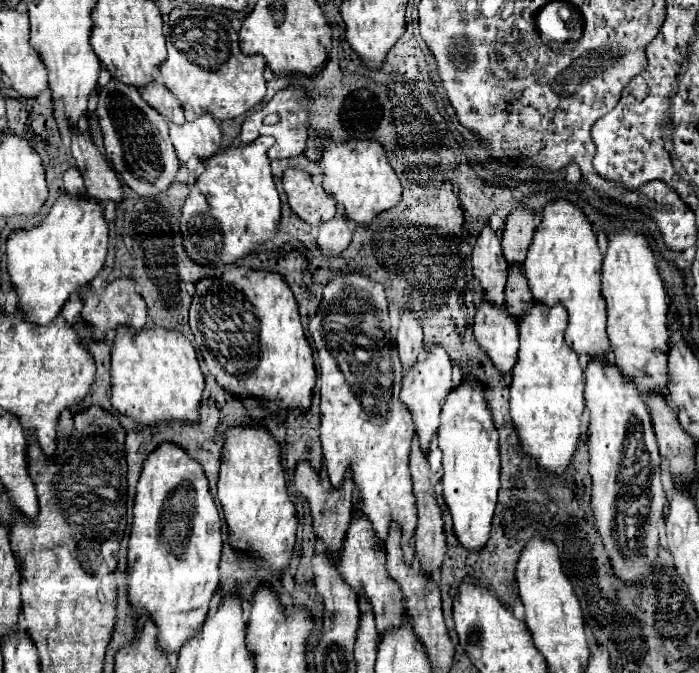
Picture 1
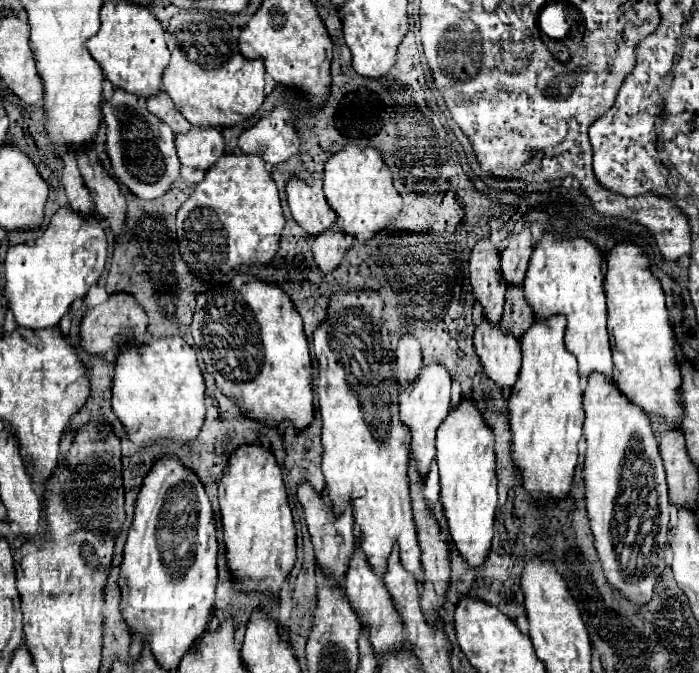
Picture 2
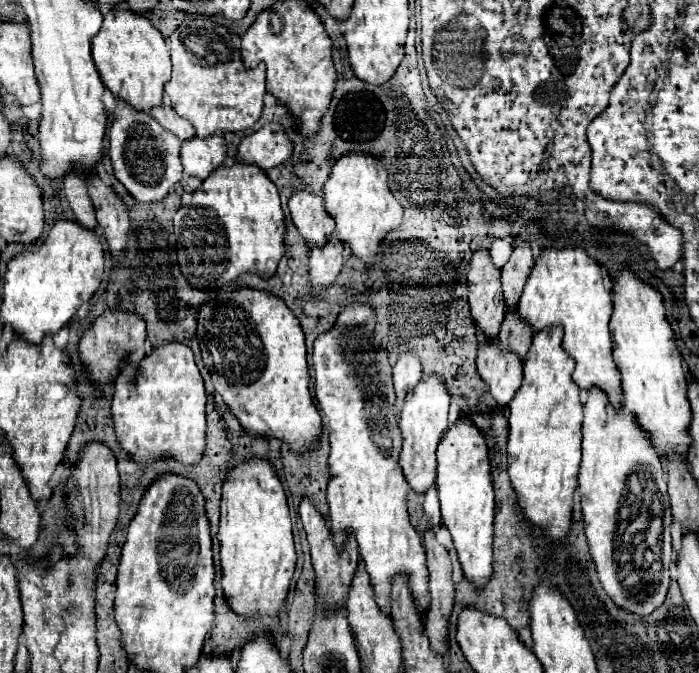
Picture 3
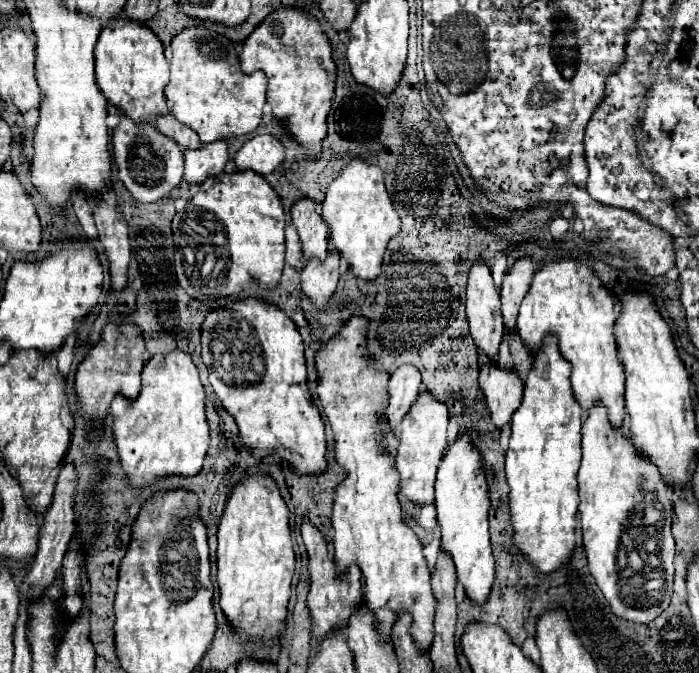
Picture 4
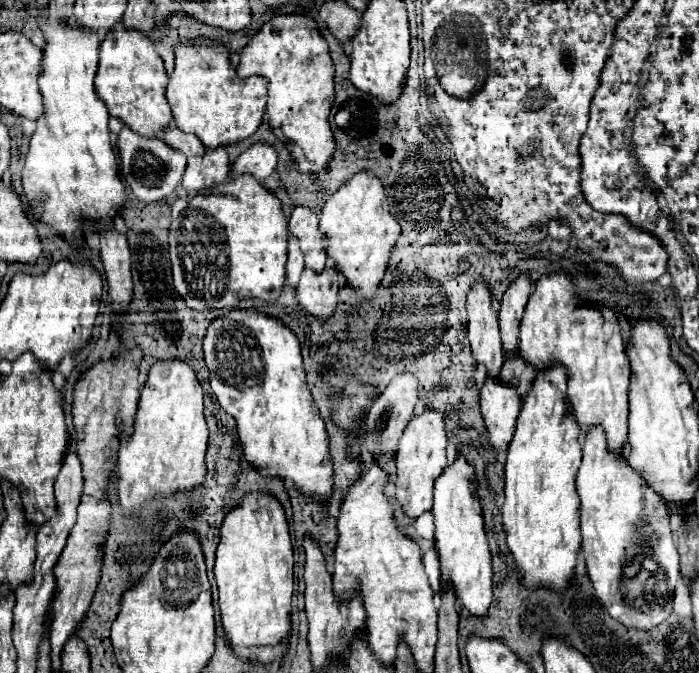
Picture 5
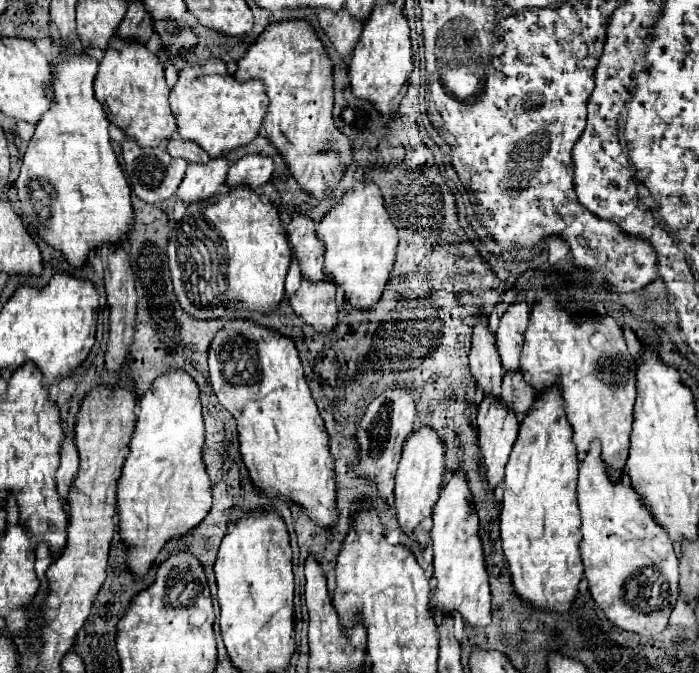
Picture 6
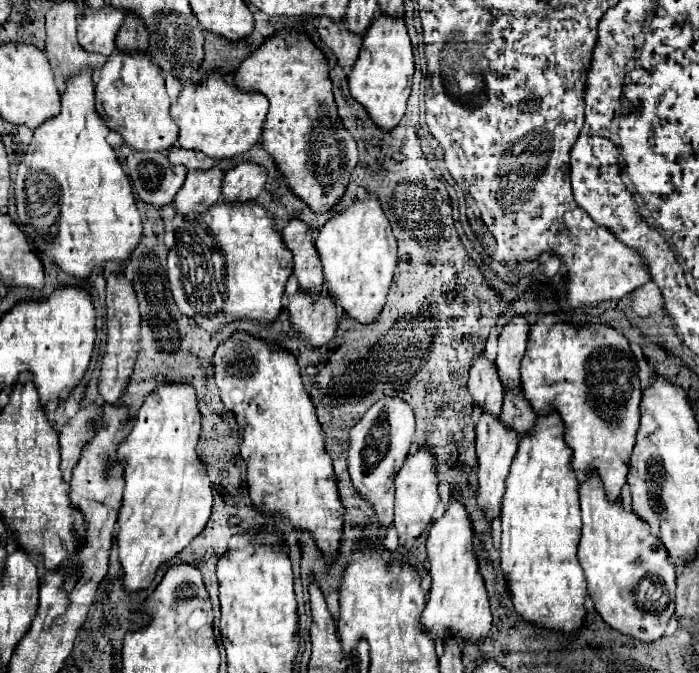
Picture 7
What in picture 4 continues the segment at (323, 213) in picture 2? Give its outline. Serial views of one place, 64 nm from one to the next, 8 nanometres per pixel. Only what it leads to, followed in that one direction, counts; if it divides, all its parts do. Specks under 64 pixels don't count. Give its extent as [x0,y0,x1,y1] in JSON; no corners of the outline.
[290,198,328,258]

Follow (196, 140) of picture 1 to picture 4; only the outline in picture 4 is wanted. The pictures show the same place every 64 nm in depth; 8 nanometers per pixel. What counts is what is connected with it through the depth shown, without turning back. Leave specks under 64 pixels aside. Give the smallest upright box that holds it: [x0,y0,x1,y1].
[184,140,228,184]

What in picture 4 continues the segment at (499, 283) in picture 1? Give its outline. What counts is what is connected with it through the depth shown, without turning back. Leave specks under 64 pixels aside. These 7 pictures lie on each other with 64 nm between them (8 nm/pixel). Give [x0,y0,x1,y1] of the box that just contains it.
[466,260,504,360]

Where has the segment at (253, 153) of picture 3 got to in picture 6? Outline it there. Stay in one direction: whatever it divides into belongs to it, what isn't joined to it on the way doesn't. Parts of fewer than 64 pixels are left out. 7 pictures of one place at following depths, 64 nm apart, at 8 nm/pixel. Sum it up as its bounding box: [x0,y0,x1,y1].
[228,154,274,188]

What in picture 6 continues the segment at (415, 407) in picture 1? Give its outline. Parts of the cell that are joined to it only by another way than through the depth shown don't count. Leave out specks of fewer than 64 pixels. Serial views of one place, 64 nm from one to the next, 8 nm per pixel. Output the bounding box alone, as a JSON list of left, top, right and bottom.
[394,426,446,532]

